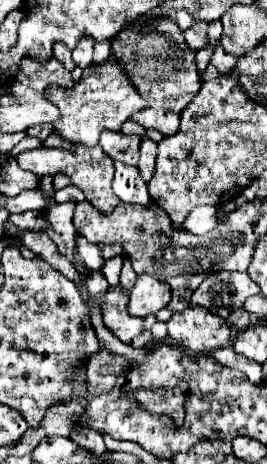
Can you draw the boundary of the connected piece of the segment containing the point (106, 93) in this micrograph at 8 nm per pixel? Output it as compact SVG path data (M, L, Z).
M114 58L106 60L102 66L92 66L84 70L82 80L76 82L74 88L62 88L56 84L50 84L44 90L44 96L60 110L60 118L54 122L54 132L70 142L82 142L86 146L96 146L102 130L112 130L112 132L120 130L120 126L134 112L148 106L138 96L128 76L122 72L120 64Z

